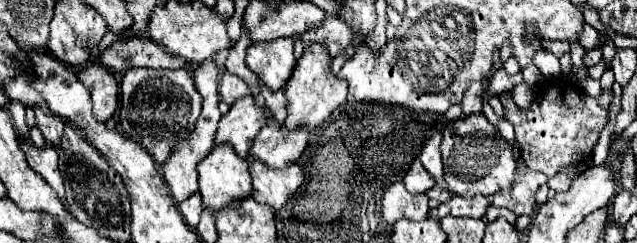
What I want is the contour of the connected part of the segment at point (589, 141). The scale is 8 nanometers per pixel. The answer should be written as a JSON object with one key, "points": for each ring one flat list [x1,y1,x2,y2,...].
{"points":[[557,80,555,84,539,86,537,98,527,112,519,112,507,92,501,94,501,102,505,106,505,120,509,120,515,128,515,138,521,144,523,160,531,170,539,170,551,178,563,166,587,160,607,122,611,92,601,92,599,98,589,98,573,82]]}

